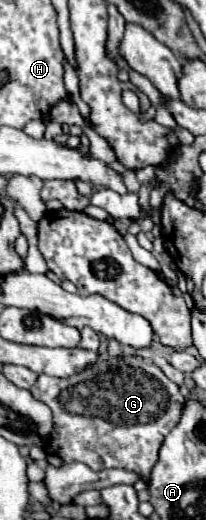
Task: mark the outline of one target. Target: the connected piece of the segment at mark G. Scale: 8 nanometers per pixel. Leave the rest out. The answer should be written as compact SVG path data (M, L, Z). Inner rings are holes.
M136 355L106 361L98 357L98 363L88 369L64 379L40 375L30 387L30 393L54 413L56 455L66 463L80 461L94 471L120 467L150 479L158 445L182 415L186 399L180 387Z

